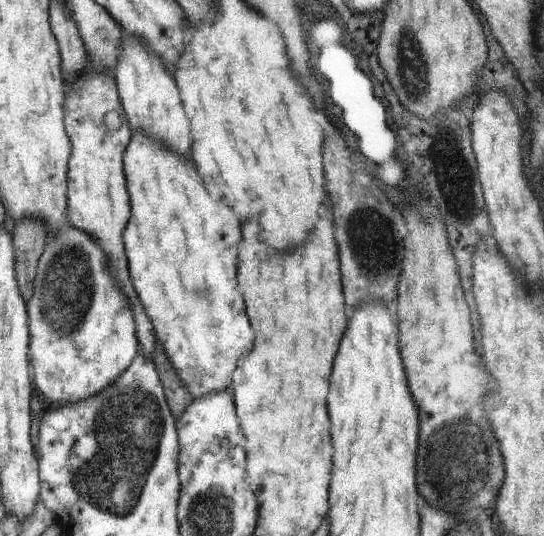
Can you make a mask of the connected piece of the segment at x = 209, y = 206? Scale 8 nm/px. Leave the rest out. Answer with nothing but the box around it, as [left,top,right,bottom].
[123,131,254,400]

